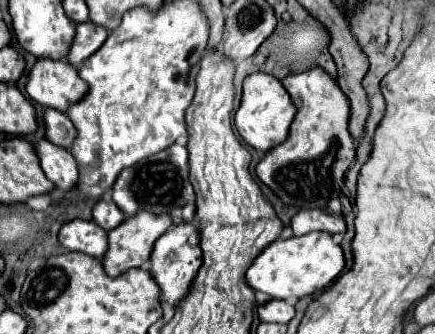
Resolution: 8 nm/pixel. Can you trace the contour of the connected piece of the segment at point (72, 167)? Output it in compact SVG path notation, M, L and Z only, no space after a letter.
M42 139L36 143L36 153L38 153L44 175L60 191L70 193L78 183L78 167L76 167L76 161L70 155L70 151Z

